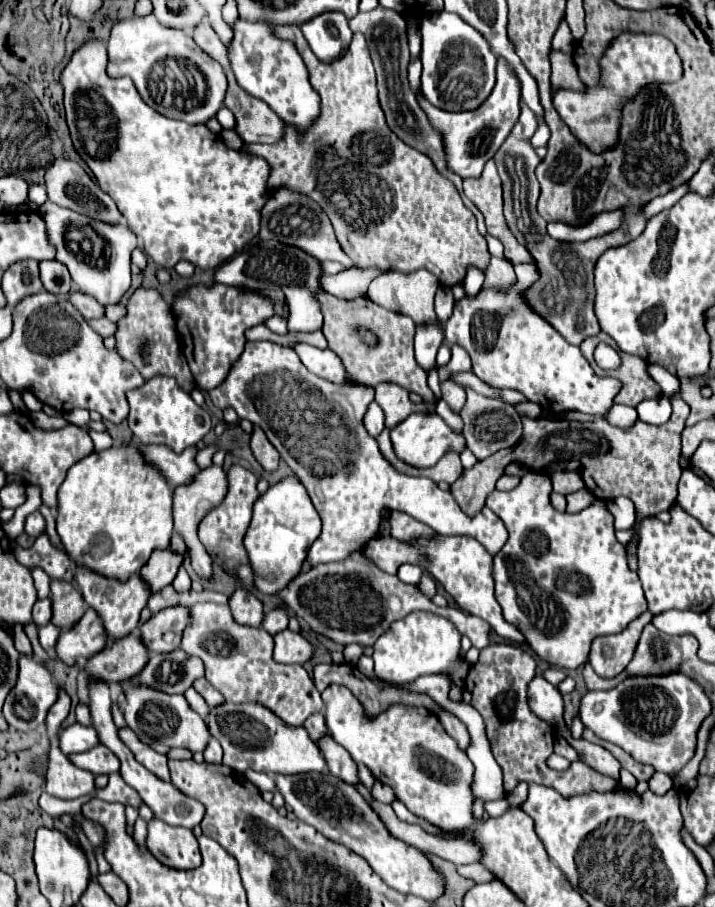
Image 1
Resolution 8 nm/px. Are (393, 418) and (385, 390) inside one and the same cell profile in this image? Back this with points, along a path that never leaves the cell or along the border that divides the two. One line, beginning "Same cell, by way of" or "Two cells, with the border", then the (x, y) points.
Same cell, by way of (393, 403)

